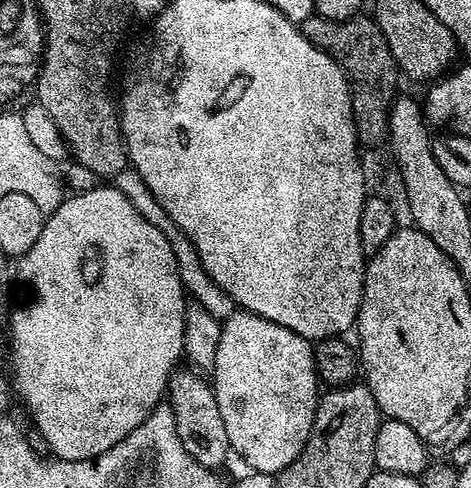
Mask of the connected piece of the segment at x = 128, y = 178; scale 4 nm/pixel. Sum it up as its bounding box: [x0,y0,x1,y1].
[114,168,236,321]

